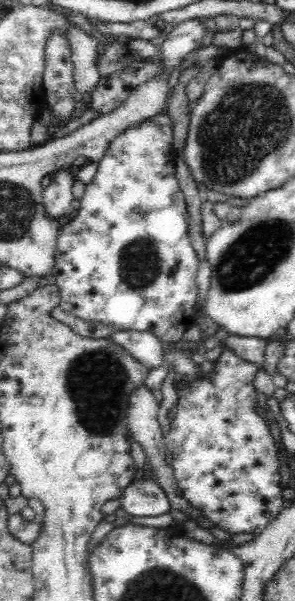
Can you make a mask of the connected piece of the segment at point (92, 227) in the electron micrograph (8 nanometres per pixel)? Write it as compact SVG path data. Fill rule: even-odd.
M157 114L153 118L137 126L127 128L123 134L119 134L113 141L108 142L107 152L97 162L97 170L91 184L85 188L85 194L81 200L81 206L78 209L76 217L73 217L69 223L60 227L58 237L56 238L56 251L54 254L54 268L51 270L51 278L58 287L59 302L58 305L69 314L72 314L79 320L87 322L101 322L105 326L111 326L114 332L137 331L149 332L159 341L165 344L172 344L182 341L183 334L187 332L191 325L196 324L197 283L195 276L199 268L199 261L196 257L194 247L188 240L189 215L187 202L184 193L181 191L175 170L175 147L173 147L174 123L171 118L165 114Z

